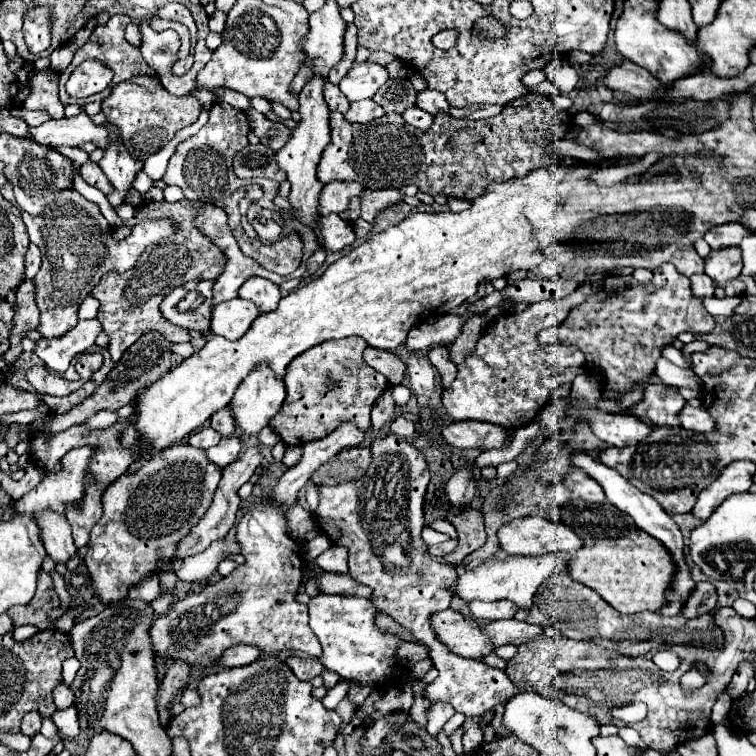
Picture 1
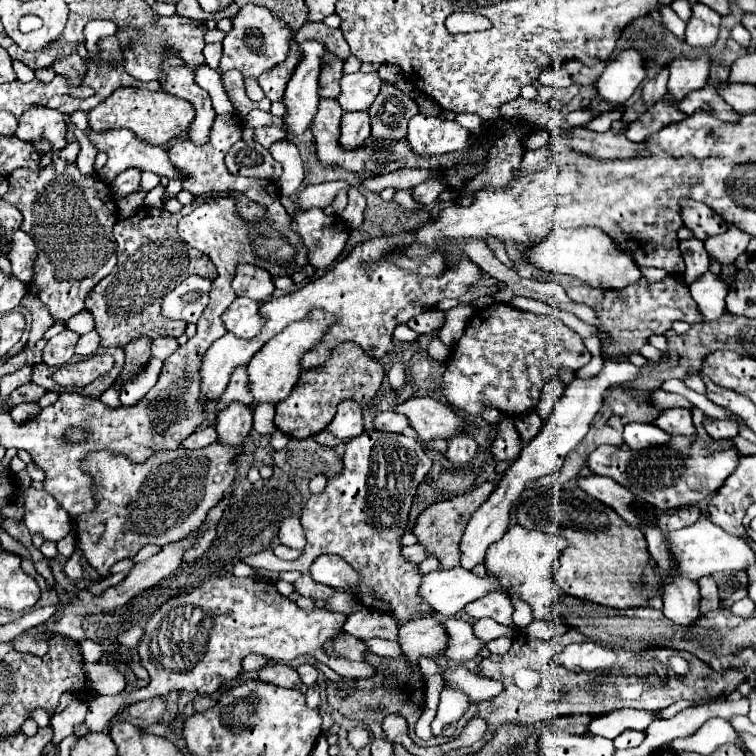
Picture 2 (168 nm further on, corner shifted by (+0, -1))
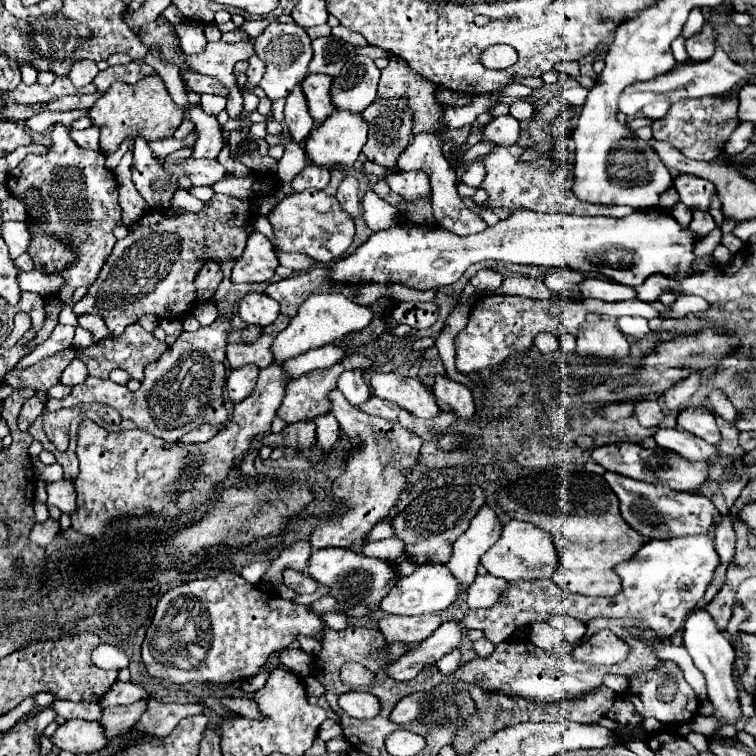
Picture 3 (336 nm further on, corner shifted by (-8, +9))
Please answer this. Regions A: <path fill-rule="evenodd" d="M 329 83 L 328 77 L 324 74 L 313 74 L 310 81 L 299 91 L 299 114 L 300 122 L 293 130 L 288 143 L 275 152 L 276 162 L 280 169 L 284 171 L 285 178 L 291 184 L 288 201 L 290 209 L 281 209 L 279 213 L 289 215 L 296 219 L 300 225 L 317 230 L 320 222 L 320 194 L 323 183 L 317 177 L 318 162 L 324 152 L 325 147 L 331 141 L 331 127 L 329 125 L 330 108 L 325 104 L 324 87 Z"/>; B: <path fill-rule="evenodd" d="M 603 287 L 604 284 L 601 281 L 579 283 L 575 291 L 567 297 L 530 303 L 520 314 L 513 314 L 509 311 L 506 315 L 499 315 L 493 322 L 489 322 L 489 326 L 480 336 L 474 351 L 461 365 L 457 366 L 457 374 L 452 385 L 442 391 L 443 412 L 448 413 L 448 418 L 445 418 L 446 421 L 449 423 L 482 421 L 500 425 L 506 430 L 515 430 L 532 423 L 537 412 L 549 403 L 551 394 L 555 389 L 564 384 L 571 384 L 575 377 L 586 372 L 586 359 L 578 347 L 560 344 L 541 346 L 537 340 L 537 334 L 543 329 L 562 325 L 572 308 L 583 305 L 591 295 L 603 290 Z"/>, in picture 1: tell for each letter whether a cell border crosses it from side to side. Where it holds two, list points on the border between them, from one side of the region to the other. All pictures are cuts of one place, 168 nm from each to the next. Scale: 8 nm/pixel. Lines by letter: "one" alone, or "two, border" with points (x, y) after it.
A: one
B: one

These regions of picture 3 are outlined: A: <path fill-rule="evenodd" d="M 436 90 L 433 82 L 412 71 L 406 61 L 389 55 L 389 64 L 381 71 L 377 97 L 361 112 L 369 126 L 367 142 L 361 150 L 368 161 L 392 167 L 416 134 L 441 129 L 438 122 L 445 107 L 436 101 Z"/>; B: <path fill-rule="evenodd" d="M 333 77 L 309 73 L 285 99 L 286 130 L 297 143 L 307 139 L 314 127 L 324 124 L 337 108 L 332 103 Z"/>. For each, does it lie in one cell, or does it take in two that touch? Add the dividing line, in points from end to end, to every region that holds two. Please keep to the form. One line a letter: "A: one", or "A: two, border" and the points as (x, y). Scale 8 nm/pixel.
A: two, border (377, 97), (403, 96), (407, 100), (414, 112), (410, 134), (412, 137)
B: two, border (301, 84), (304, 97), (307, 100), (309, 114), (315, 126)

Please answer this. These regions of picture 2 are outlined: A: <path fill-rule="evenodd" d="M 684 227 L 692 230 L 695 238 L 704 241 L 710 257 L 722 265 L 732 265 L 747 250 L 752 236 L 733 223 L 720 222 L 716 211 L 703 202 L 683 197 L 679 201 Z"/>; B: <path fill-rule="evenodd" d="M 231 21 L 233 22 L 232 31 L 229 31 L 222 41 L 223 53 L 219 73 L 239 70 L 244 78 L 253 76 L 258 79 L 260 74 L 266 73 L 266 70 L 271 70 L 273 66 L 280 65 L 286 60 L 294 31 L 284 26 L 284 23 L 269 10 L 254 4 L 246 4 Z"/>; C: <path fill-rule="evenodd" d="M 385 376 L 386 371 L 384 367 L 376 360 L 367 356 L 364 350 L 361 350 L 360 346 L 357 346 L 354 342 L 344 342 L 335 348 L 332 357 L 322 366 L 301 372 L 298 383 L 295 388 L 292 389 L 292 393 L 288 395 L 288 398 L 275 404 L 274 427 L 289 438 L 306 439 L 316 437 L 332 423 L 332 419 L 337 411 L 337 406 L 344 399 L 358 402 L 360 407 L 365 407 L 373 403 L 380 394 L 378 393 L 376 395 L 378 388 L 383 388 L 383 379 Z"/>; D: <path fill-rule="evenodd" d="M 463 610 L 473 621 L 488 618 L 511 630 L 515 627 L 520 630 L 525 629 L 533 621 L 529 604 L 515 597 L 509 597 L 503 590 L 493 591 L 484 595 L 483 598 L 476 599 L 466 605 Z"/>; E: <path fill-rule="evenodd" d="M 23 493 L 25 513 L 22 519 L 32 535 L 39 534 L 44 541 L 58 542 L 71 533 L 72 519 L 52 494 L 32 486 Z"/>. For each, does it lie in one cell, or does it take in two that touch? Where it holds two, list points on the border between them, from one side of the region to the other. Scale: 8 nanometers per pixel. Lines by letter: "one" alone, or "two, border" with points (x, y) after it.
A: two, border (727, 223), (722, 233), (710, 235), (704, 241)
B: one
C: one
D: two, border (511, 597), (514, 608), (512, 620), (515, 626)
E: one

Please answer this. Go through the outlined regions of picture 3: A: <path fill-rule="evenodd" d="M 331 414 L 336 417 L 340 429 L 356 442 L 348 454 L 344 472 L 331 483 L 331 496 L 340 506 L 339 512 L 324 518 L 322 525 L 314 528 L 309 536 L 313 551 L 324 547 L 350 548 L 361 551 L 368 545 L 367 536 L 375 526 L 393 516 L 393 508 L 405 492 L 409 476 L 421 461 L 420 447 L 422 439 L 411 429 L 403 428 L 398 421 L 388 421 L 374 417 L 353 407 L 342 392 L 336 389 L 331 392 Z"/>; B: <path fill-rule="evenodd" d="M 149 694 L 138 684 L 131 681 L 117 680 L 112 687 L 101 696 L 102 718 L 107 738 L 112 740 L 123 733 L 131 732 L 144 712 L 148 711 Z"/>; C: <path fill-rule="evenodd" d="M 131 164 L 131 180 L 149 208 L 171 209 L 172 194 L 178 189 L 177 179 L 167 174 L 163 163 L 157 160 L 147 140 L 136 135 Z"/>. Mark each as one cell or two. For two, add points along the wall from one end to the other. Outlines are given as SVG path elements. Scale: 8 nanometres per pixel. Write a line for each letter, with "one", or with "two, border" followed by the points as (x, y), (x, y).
A: one
B: two, border (148, 699), (142, 697), (131, 703), (103, 707)
C: one

